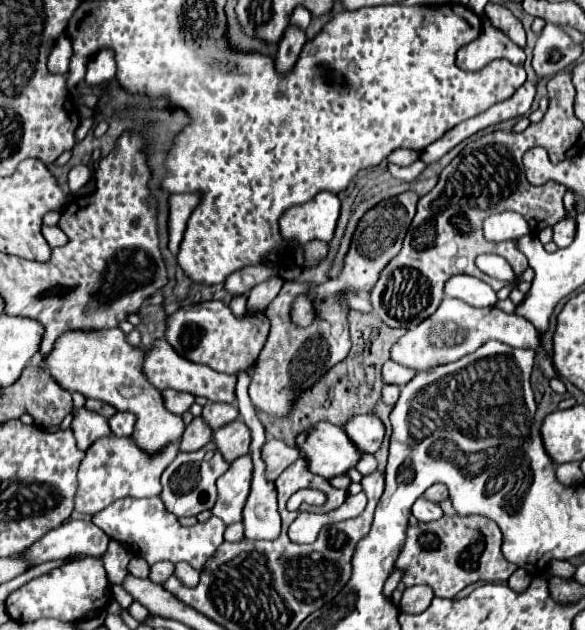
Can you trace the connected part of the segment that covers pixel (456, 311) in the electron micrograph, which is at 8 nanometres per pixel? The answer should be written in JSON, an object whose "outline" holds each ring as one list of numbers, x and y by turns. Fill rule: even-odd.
{"outline":[[443,298,441,306,433,316,429,316,425,322,419,326,411,328,391,350,391,358,403,366,409,366,413,370,427,370,439,364,455,362,471,352,475,352,479,346,483,346,487,340,501,340,509,346,517,348,537,348,537,358,535,364,545,372,547,378,555,378,557,374,553,372,553,366,541,346,539,334,535,326,529,326,529,322,517,314,505,314,499,308,473,308,461,300,453,298],[447,352,451,356,447,356]]}

